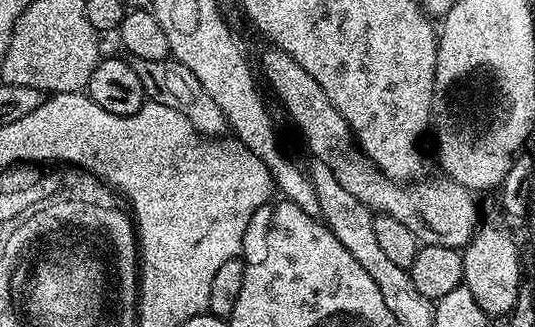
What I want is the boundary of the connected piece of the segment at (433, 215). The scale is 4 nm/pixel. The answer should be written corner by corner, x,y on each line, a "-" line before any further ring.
266,47
258,61
256,57
256,69
261,80
270,84
271,91
278,96
295,127
302,132
302,141
310,148
309,156
324,163
324,167
328,167
328,171
332,171
332,175
336,175
336,180
344,186
344,191
356,195
356,199
360,199
371,213
398,219
404,227
408,227
408,231
418,236
422,245
461,250
473,239
480,216
471,190
449,179
418,179
413,183
403,183
381,173
358,148
350,124
340,111
336,111
332,99
324,95
324,87
320,87
320,83
316,83
316,79
312,79
312,75
308,75
308,71
304,71
304,67
300,67
300,63
296,63
296,59
283,49

